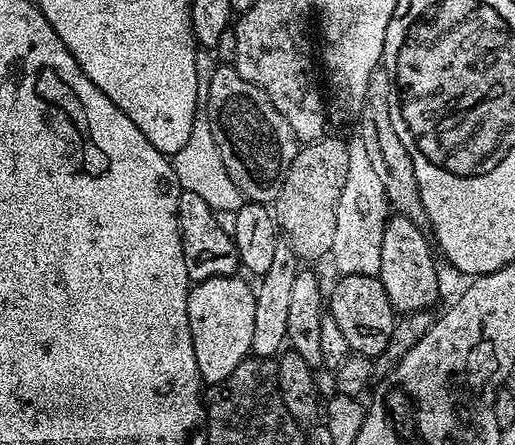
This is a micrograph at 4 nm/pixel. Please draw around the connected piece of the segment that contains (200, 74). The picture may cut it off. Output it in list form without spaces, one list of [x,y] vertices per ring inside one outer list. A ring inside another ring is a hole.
[[[208,50],[197,52],[195,61],[195,89],[197,90],[197,108],[195,121],[191,125],[191,137],[187,137],[187,145],[179,149],[171,157],[175,177],[179,181],[182,191],[195,193],[215,212],[221,210],[237,212],[246,203],[245,194],[231,181],[231,173],[223,165],[223,157],[219,157],[219,145],[215,145],[215,136],[211,133],[211,121],[207,117],[207,93],[211,93],[211,77],[215,77],[218,60]]]

